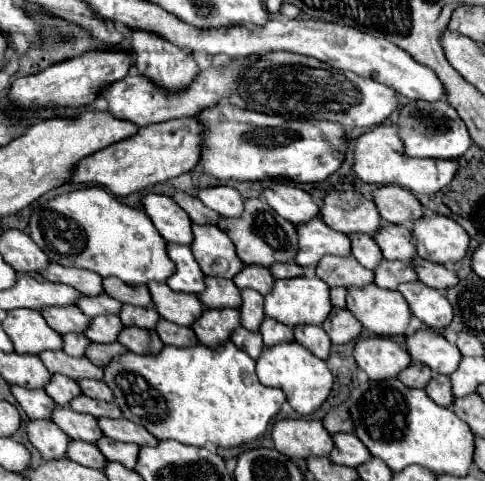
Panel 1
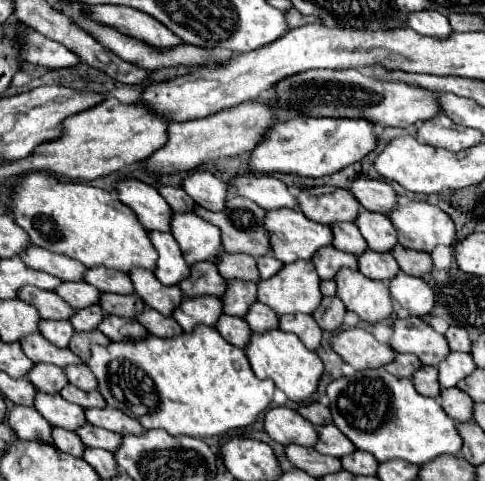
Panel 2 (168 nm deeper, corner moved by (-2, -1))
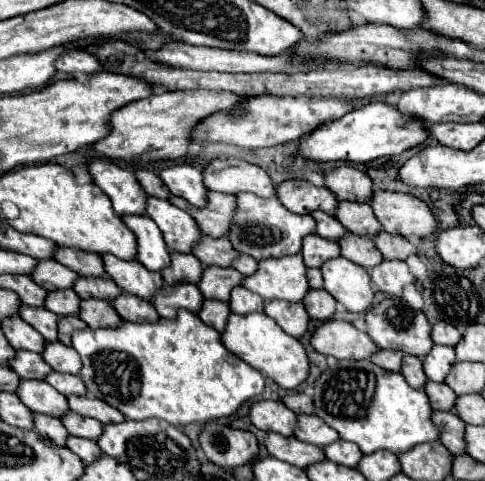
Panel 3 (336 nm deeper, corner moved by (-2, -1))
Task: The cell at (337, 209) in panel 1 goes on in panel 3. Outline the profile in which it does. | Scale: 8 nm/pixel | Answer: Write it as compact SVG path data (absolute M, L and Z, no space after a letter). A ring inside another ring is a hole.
M288 180L276 188L278 200L296 214L312 214L314 210L322 210L326 214L334 214L338 206L338 198L328 188L318 188L306 180Z

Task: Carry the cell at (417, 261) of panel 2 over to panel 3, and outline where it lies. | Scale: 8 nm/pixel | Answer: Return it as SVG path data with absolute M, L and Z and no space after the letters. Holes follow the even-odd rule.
M380 232L376 236L376 248L382 252L382 256L386 260L406 260L408 256L418 254L416 246L410 244L406 238L394 236L388 232Z

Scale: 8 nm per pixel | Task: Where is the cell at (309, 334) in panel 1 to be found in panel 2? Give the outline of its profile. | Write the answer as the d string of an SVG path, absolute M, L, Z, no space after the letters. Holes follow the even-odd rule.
M284 314L278 316L280 330L296 334L308 350L316 350L320 346L322 330L310 314Z

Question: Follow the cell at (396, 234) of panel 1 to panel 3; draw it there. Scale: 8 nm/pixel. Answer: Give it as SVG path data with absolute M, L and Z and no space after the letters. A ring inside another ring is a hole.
M340 202L338 210L334 214L352 234L364 234L374 238L374 234L380 234L378 220L374 218L374 210L370 210L370 204L358 204L358 202Z

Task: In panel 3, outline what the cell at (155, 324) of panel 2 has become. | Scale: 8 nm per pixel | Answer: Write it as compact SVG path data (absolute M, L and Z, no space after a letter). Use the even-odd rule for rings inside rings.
M120 294L112 306L116 308L116 312L128 320L128 322L158 322L160 316L154 310L154 306L138 296L132 294Z

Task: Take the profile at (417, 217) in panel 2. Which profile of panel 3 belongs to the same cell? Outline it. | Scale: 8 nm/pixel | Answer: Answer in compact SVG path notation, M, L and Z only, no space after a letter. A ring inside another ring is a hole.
M376 190L372 208L382 228L398 236L426 238L438 230L438 220L430 206L420 198L402 192Z

